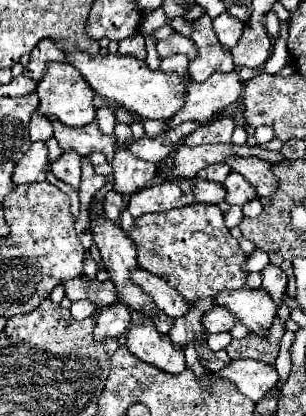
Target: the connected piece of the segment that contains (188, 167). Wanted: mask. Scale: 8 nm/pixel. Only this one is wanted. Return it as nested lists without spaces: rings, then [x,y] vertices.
[[[201,144],[201,146],[183,146],[179,148],[179,156],[175,156],[175,178],[193,178],[199,170],[211,164],[225,164],[229,156],[257,156],[271,164],[289,162],[281,152],[265,150],[261,146],[249,144]]]

